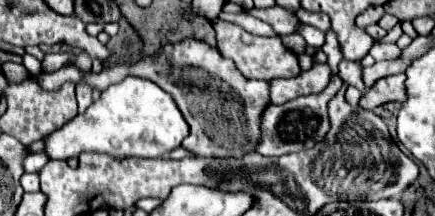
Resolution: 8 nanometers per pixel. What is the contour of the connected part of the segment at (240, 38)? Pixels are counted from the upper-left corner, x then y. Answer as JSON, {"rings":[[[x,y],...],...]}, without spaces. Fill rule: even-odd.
{"rings":[[[214,19],[212,27],[216,31],[216,41],[218,41],[220,55],[224,55],[226,59],[234,61],[236,69],[246,79],[270,81],[274,77],[296,77],[296,75],[302,73],[302,69],[298,65],[298,57],[288,47],[284,47],[284,43],[282,43],[282,39],[278,35],[274,35],[274,37],[252,35],[246,29],[242,29],[240,25],[226,23],[226,21],[220,21],[220,19]]]}

